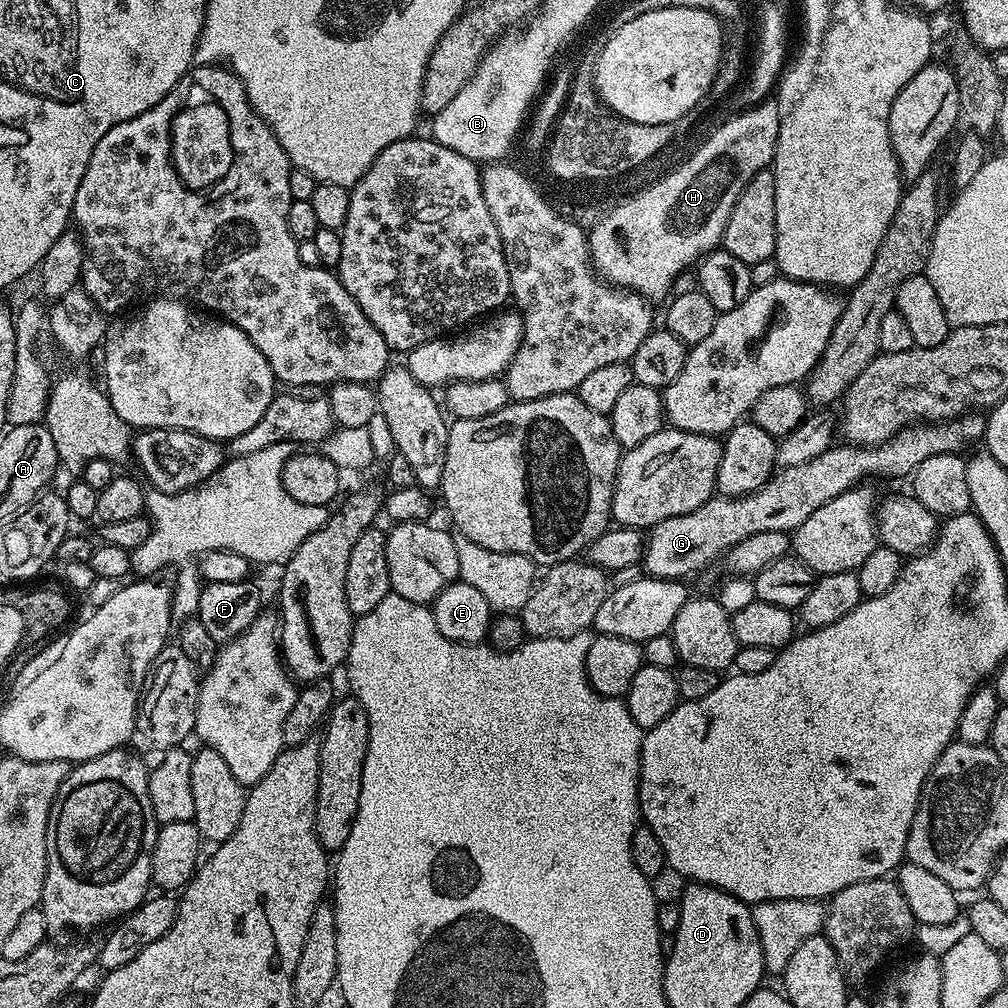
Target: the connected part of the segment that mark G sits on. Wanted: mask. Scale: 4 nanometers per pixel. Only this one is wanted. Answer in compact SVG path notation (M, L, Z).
M973 410L965 415L957 416L955 420L943 422L924 422L919 426L909 426L896 436L891 436L886 442L876 444L872 448L863 446L833 446L827 448L818 458L810 458L810 462L802 462L799 466L781 468L771 476L756 492L745 496L713 495L712 499L702 502L698 510L690 510L690 514L678 514L674 518L666 518L661 524L655 525L647 533L644 545L644 559L642 568L647 575L656 576L660 580L683 581L684 576L692 576L695 572L703 570L707 564L712 564L716 559L732 551L738 542L750 538L750 534L762 534L762 530L778 530L789 534L796 531L818 506L826 506L830 498L838 498L838 494L851 492L867 476L904 476L911 477L926 458L934 454L963 453L963 448L968 448L972 443L983 441L985 417L979 411Z

